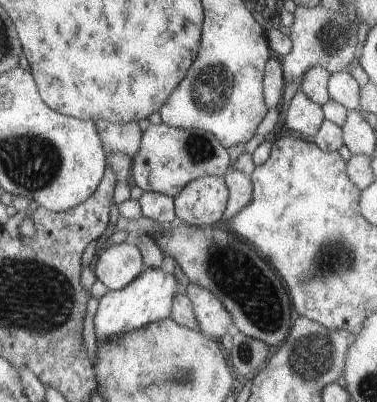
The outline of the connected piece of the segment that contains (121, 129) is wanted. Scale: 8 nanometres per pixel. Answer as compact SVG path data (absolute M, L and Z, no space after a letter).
M98 120L95 122L103 149L106 152L126 154L130 159L139 148L141 131L135 121L127 124Z

